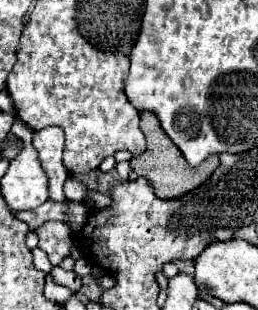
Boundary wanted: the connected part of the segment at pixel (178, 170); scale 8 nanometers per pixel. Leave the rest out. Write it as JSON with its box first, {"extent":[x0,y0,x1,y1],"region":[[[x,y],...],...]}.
{"extent":[129,112,219,198],"region":[[[141,112],[141,124],[145,124],[145,138],[147,138],[147,150],[139,156],[131,158],[131,170],[129,170],[129,180],[137,180],[139,176],[145,176],[151,186],[153,192],[161,198],[173,198],[173,196],[181,196],[185,192],[191,192],[193,188],[201,186],[219,166],[219,156],[209,156],[209,160],[201,162],[197,168],[191,168],[189,164],[185,164],[185,158],[181,156],[181,152],[175,148],[175,144],[165,136],[159,118],[155,116],[155,112]]]}

